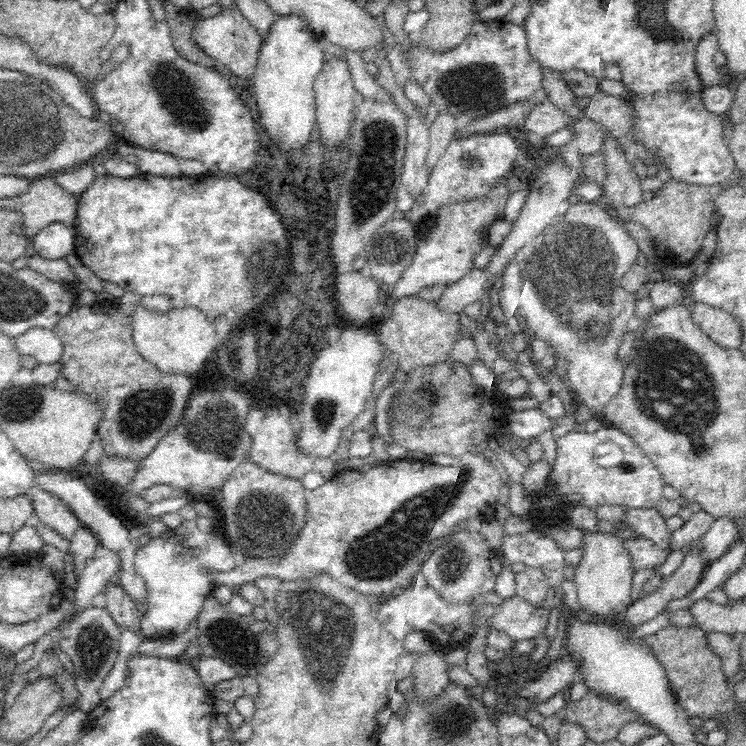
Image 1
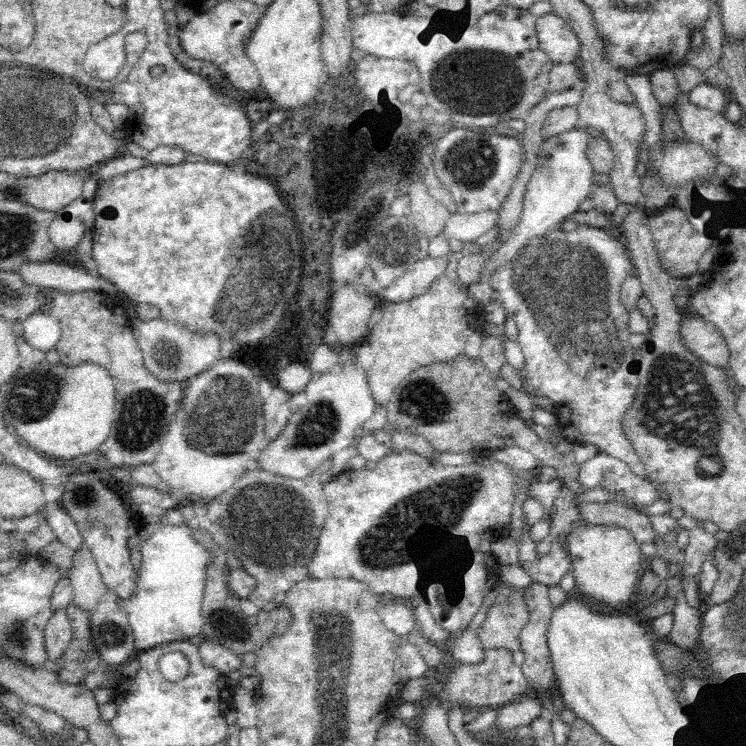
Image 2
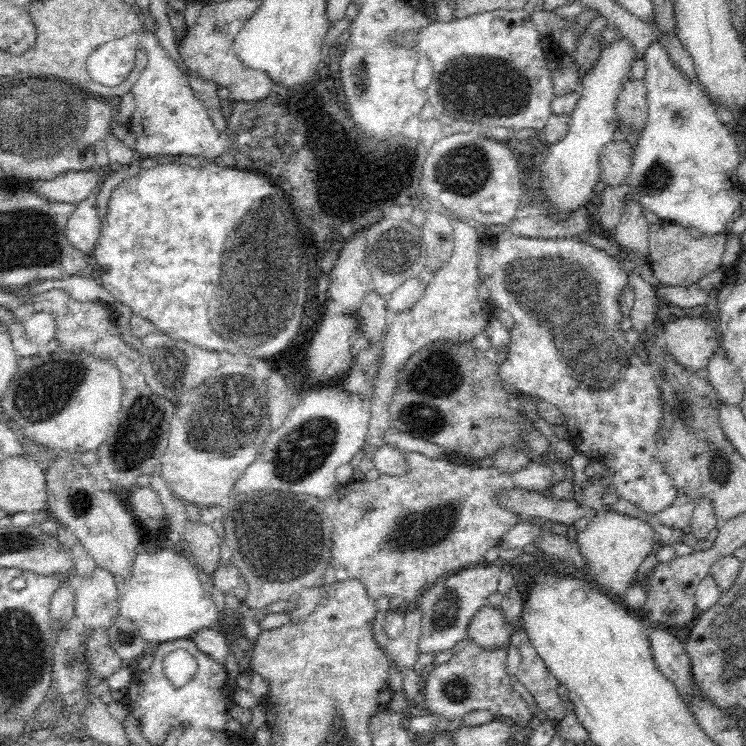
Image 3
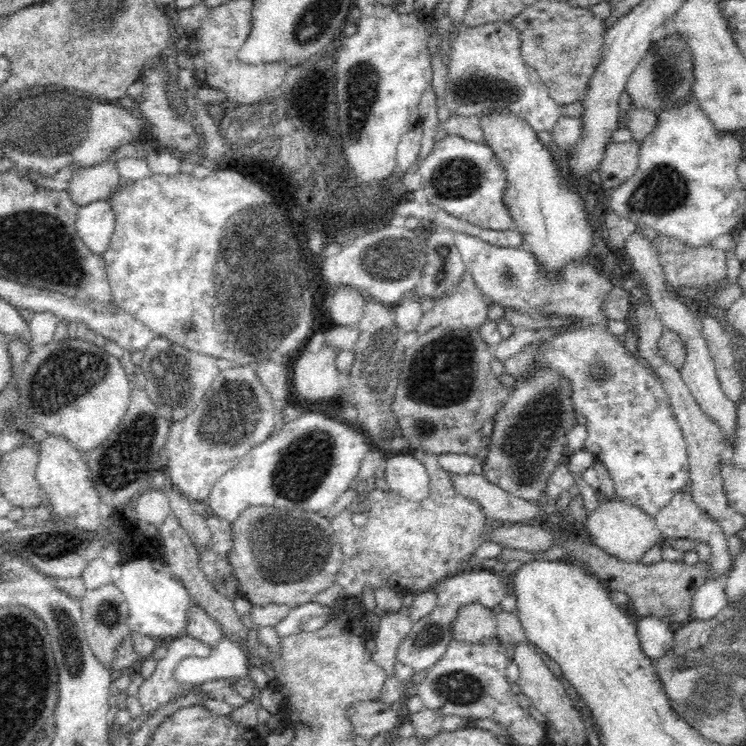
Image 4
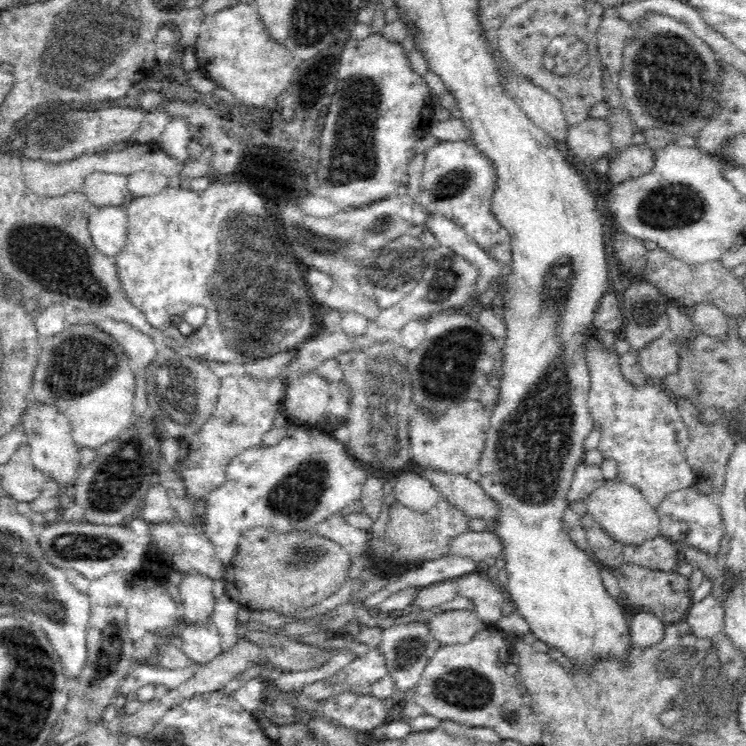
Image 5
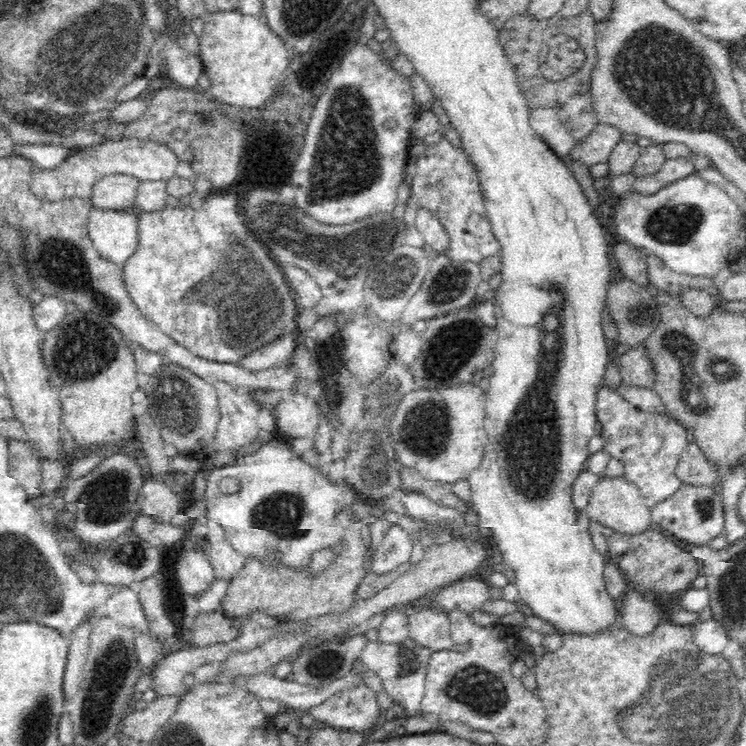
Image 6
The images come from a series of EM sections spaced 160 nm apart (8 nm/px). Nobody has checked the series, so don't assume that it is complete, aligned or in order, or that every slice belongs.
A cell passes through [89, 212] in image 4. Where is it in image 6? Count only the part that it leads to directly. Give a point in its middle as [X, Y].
[115, 232]

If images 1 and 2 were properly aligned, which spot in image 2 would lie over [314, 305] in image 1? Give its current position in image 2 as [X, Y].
[317, 296]

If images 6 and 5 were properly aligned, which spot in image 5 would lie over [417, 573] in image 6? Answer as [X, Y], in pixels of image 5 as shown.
[411, 572]

